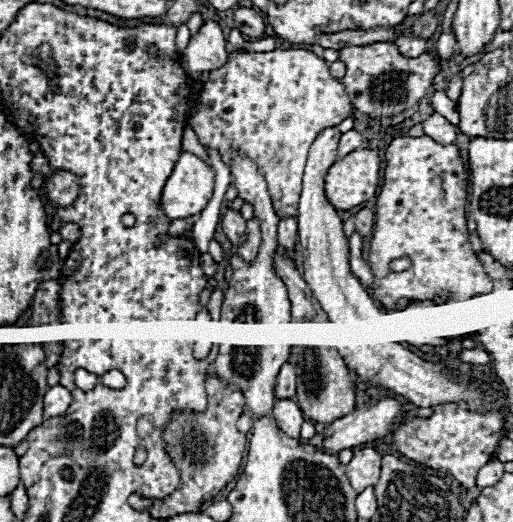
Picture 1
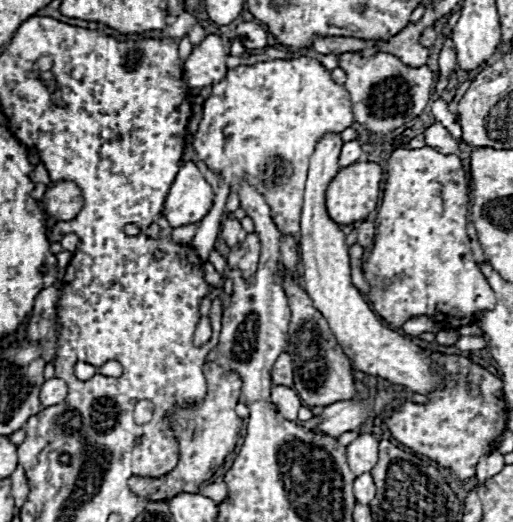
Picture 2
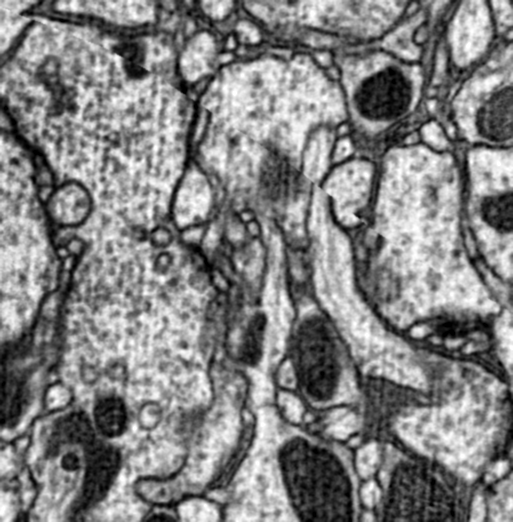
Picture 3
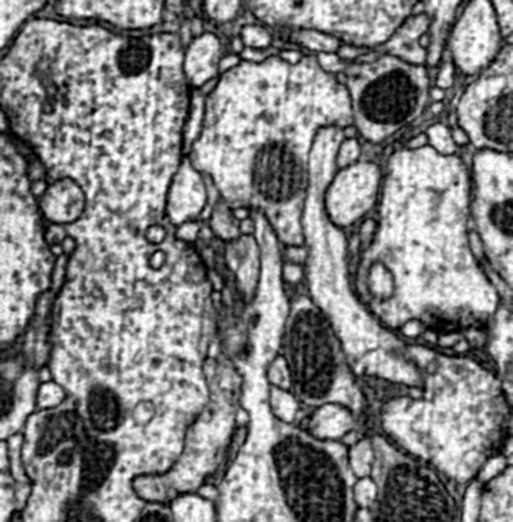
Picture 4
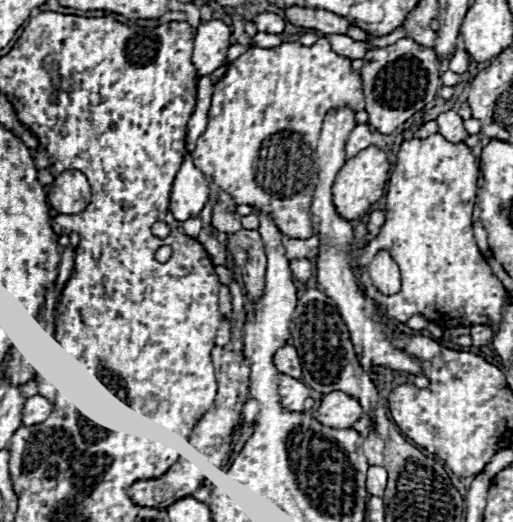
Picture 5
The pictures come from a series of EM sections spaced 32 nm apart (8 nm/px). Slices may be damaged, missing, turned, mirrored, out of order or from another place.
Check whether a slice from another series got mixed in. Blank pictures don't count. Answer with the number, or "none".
none

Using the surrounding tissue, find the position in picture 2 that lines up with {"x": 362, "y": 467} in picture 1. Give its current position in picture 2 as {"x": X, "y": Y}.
{"x": 360, "y": 450}

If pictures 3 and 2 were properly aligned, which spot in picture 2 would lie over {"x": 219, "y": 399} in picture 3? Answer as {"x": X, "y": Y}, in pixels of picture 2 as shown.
{"x": 213, "y": 396}

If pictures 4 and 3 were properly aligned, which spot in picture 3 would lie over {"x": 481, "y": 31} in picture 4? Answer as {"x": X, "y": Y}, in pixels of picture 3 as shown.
{"x": 475, "y": 28}

